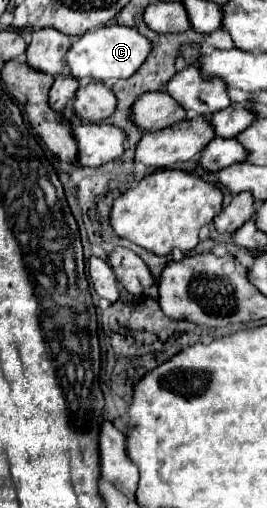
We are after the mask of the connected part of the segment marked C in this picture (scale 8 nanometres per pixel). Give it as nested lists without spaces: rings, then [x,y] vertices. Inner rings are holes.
[[[113,24],[99,30],[89,30],[79,36],[79,40],[71,44],[69,52],[65,54],[65,66],[69,68],[69,74],[75,80],[99,80],[103,84],[113,84],[121,78],[129,78],[131,74],[135,74],[147,58],[149,50],[151,42],[137,30]]]

